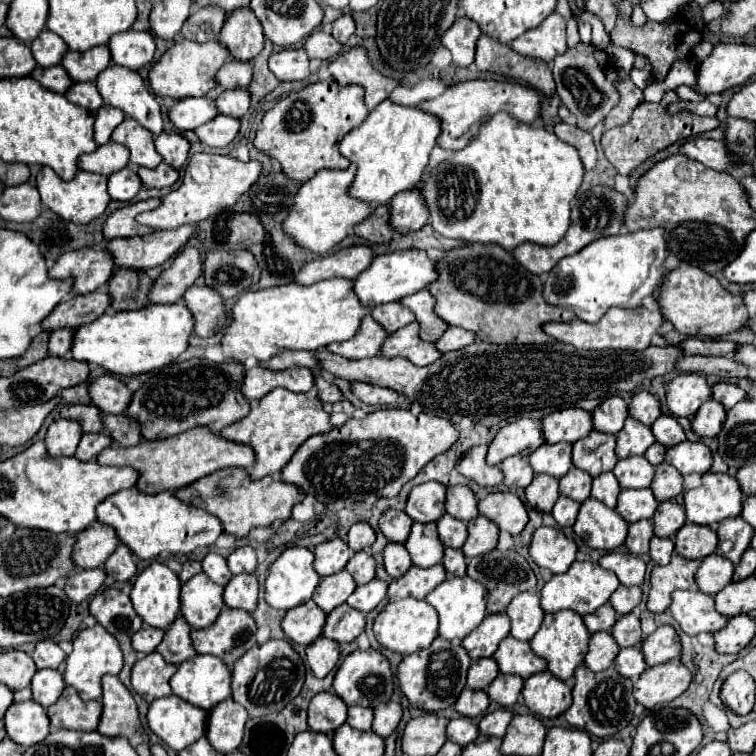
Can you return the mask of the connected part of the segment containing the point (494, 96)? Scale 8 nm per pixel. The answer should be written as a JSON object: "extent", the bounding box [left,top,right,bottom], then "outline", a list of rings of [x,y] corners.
{"extent":[419,80,541,150],"outline":[[[467,80],[451,86],[439,98],[427,100],[419,104],[419,108],[435,114],[441,120],[441,136],[439,146],[449,150],[465,148],[477,134],[479,128],[493,118],[499,110],[507,110],[521,122],[537,122],[541,120],[541,96],[527,84],[521,82],[503,82],[503,80]]]}

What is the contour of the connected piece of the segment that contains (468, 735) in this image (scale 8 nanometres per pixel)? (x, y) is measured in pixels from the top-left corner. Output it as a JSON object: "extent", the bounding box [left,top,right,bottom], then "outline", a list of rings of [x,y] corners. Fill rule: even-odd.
{"extent":[447,716,479,746],"outline":[[[465,716],[455,718],[455,720],[451,720],[451,722],[447,724],[447,738],[449,738],[451,742],[459,744],[459,746],[467,746],[467,744],[473,742],[477,736],[479,736],[477,726],[475,726],[469,718],[465,718]]]}

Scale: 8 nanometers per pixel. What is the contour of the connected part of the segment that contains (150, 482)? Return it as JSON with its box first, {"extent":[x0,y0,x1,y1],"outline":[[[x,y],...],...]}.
{"extent":[97,426,255,494],"outline":[[[195,426],[193,430],[187,430],[183,434],[165,438],[165,440],[143,440],[133,448],[117,448],[111,446],[103,450],[97,456],[99,464],[109,466],[131,466],[141,472],[141,478],[137,480],[137,488],[147,494],[157,494],[163,490],[179,490],[195,480],[219,470],[219,468],[253,468],[255,466],[255,452],[247,444],[229,442],[223,436],[211,432],[207,426]]]}

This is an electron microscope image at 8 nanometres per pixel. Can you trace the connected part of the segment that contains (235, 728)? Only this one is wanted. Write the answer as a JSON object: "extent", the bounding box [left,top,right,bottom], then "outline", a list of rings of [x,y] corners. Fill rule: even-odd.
{"extent":[207,698,247,754],"outline":[[[231,698],[215,704],[207,718],[207,740],[219,754],[233,752],[243,740],[247,712]]]}

